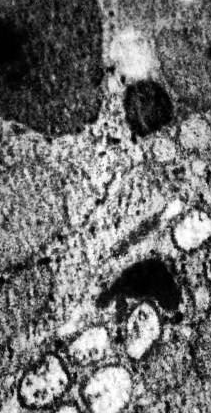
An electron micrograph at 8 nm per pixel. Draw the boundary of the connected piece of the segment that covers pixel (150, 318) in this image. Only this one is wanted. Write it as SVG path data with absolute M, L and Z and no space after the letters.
M139 302L127 316L125 352L131 360L141 360L161 336L161 318L151 302Z

